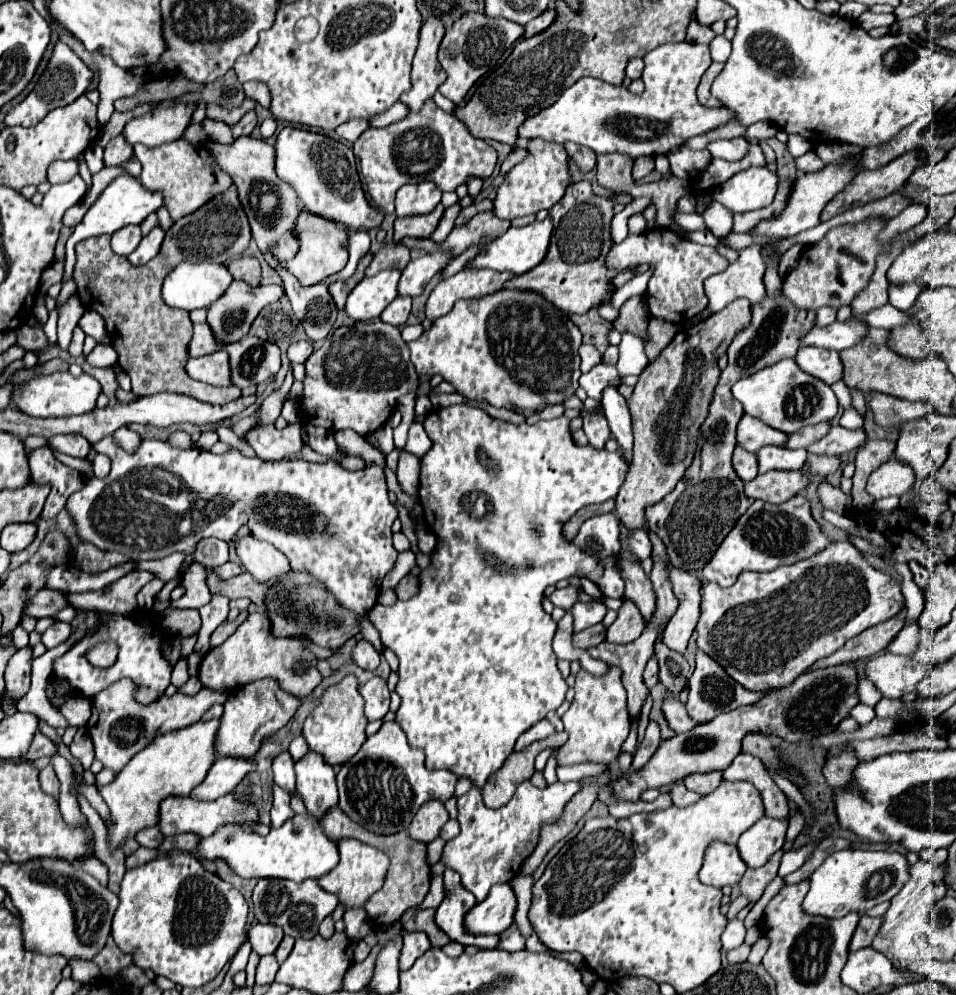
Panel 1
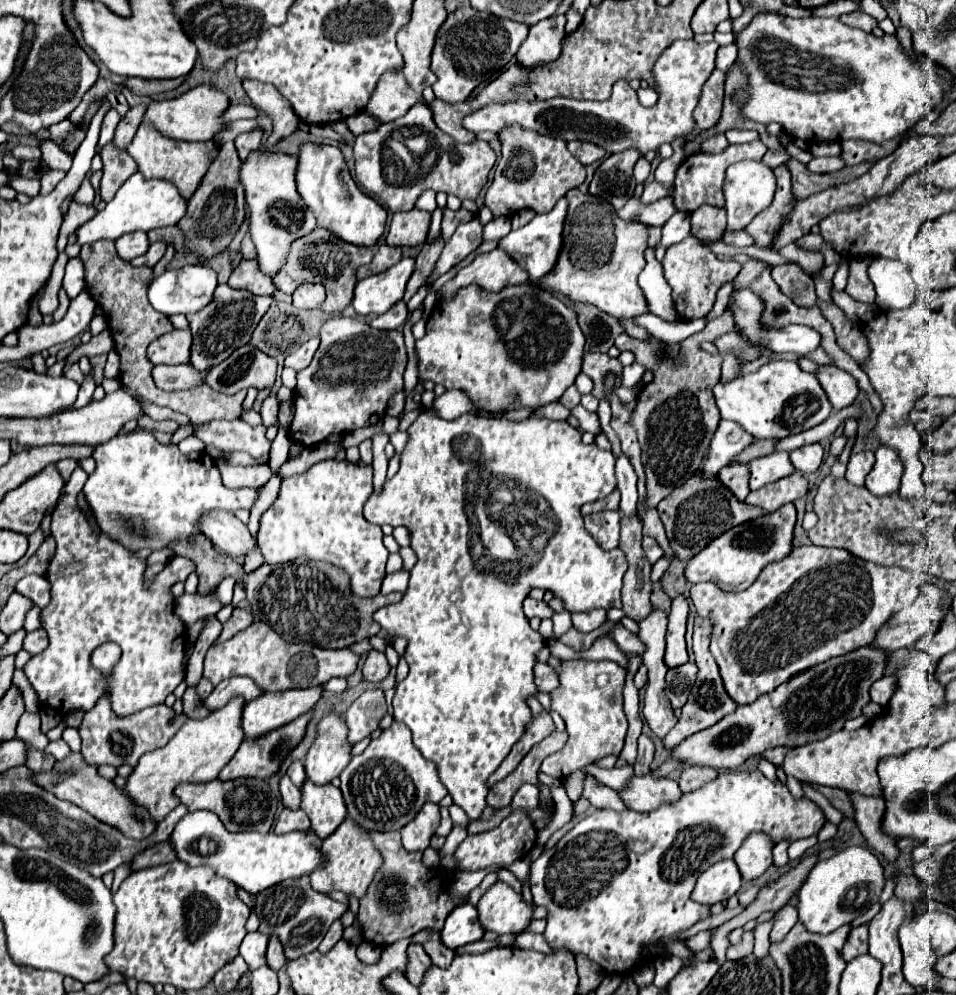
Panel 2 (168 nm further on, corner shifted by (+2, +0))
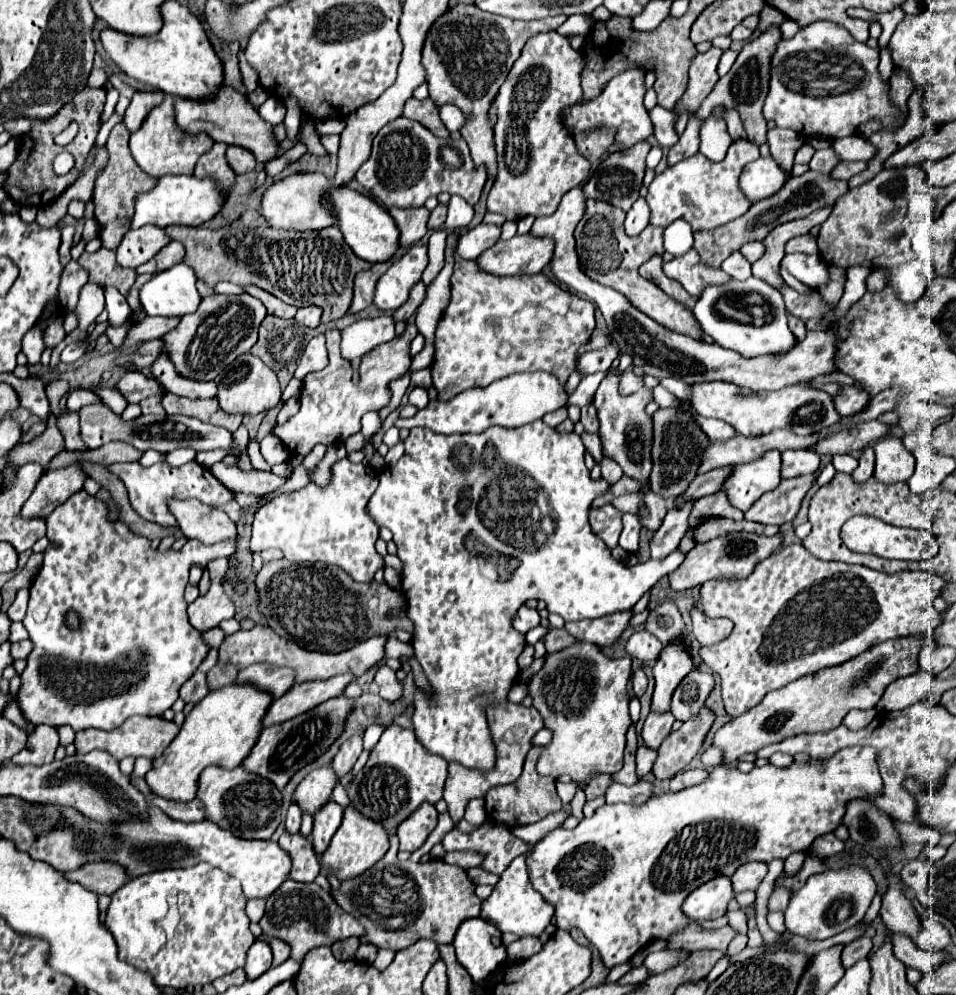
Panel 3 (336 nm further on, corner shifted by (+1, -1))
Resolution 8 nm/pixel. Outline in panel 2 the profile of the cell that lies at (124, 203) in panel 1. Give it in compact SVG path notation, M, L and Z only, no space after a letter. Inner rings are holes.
M141 172L127 178L127 182L117 190L115 198L97 212L89 222L77 228L77 242L91 244L95 240L117 240L119 236L135 230L153 230L177 224L187 212L187 200L179 194L177 186L169 180L145 180Z

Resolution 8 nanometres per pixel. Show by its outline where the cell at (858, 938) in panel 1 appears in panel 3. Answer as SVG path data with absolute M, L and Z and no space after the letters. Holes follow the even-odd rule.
M860 937L852 943L848 943L842 951L842 965L844 967L852 967L856 961L866 959L868 953L872 951L872 939L870 937Z

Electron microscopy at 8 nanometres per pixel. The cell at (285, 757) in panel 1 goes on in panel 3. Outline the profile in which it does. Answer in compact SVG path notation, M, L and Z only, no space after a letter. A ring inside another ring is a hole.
M292 801L290 809L288 809L288 815L286 815L286 831L298 831L300 829L300 819L302 819L302 811L300 807L296 805L296 801Z

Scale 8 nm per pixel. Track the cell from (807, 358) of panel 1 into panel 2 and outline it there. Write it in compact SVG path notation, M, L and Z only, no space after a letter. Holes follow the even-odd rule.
M821 366L817 378L835 410L851 406L855 402L859 388L857 388L857 380L849 372L837 366Z

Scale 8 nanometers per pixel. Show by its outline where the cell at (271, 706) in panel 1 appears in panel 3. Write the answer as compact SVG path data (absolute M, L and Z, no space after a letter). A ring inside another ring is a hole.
M346 673L346 675L336 675L332 679L326 679L326 681L306 681L306 683L294 685L288 693L284 693L282 697L272 701L272 705L268 707L268 711L262 717L262 725L264 727L278 725L304 711L310 711L316 705L320 705L322 701L342 695L344 687L350 681L354 681L354 677L350 673Z

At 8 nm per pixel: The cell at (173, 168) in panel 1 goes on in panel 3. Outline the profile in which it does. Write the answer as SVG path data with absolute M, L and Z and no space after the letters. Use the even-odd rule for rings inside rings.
M166 95L164 101L148 113L142 127L130 135L130 151L134 161L142 167L144 173L150 177L162 177L162 175L194 175L194 165L200 159L200 155L208 153L212 149L214 141L204 135L186 135L182 133L174 123L174 97Z

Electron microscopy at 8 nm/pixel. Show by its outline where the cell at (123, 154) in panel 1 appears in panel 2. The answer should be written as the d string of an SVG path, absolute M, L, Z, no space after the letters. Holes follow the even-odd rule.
M139 104L139 106L129 108L129 112L121 118L121 122L115 128L115 138L113 138L117 148L123 148L125 150L131 144L137 128L139 128L139 124L143 120L145 110L147 110L147 104Z

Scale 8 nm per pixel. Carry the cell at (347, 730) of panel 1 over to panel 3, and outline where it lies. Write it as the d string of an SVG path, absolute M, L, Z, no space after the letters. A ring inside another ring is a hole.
M332 763L322 765L304 777L304 781L298 785L294 793L294 801L302 807L302 811L314 813L320 805L324 805L330 799L336 783L338 777Z

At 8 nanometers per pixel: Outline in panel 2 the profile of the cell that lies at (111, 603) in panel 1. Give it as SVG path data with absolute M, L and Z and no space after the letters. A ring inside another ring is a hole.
M25 576L17 582L15 592L29 598L35 606L43 608L49 602L49 584L43 576Z

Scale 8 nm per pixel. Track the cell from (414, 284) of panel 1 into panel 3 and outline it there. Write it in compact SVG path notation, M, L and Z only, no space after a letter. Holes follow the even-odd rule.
M480 223L480 225L468 229L464 235L460 235L456 251L462 259L476 259L486 249L490 249L498 241L498 237L500 237L498 225Z

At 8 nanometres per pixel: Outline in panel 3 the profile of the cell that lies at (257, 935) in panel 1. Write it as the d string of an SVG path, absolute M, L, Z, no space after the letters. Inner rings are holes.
M256 939L252 943L252 947L248 949L248 955L246 955L246 975L248 979L256 979L260 977L264 971L268 971L272 965L272 953L270 953L270 945L262 939Z

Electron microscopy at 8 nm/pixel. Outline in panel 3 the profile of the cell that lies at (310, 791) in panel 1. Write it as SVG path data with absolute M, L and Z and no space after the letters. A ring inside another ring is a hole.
M336 801L324 803L316 813L314 813L314 829L312 829L312 845L316 847L316 853L324 853L332 835L342 823L344 807L338 805Z

